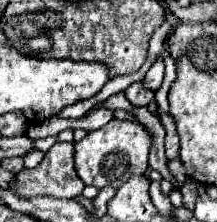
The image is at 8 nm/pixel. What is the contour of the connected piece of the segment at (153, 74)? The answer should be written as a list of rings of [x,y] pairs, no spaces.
[[[158,60],[148,72],[146,72],[146,88],[150,90],[158,90],[160,84],[162,84],[162,78],[164,78],[164,62]]]

